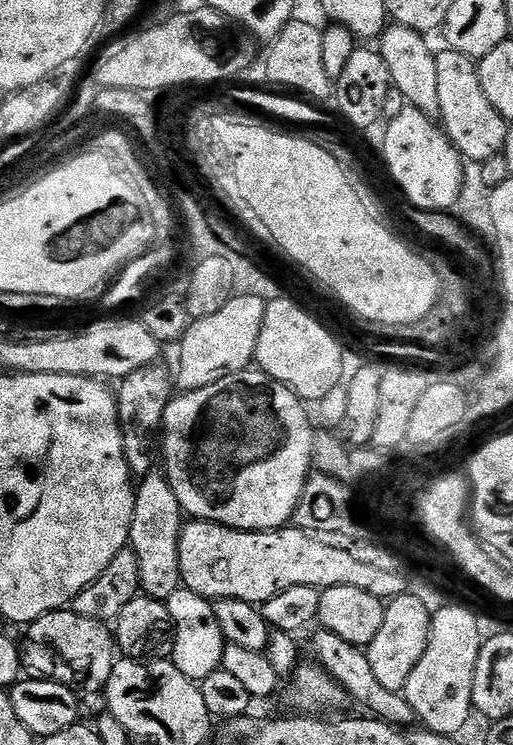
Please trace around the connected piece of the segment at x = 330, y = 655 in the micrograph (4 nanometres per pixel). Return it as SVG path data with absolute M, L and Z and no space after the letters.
M323 630L313 631L312 634L312 641L308 644L309 650L312 651L311 659L319 664L325 672L329 672L332 679L339 682L340 687L348 693L353 701L357 700L368 711L365 713L397 726L417 723L414 710L407 698L404 697L404 693L386 690L386 686L382 686L382 682L378 682L374 670L370 670L370 662L365 649L350 646L350 642L338 638L338 634L330 634Z

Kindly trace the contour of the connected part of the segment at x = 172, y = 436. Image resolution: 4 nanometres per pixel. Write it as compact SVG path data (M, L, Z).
M259 370L239 372L230 378L222 378L205 388L173 395L169 405L166 406L162 427L162 435L164 434L164 465L162 468L170 486L174 486L174 494L178 494L178 502L184 513L194 520L218 522L222 526L230 526L234 530L243 532L274 532L277 528L285 527L293 519L296 508L309 487L310 473L314 468L313 452L317 429L312 428L312 422L314 426L313 417L311 420L304 408L307 408L305 401L301 400L296 393L290 391L282 382L270 378L265 372Z

